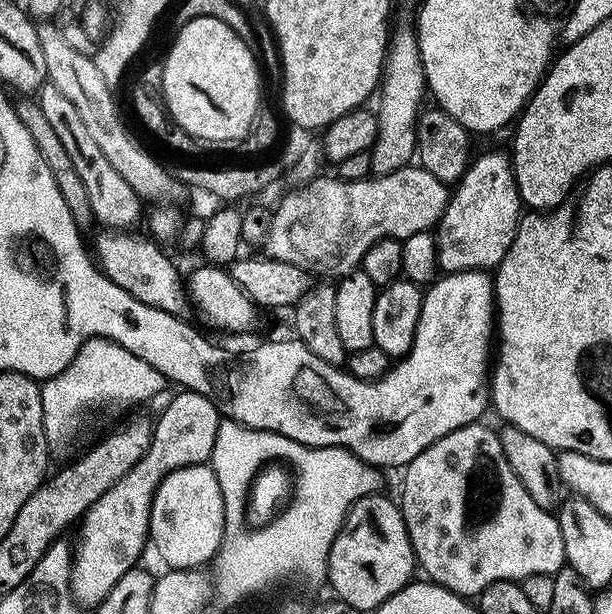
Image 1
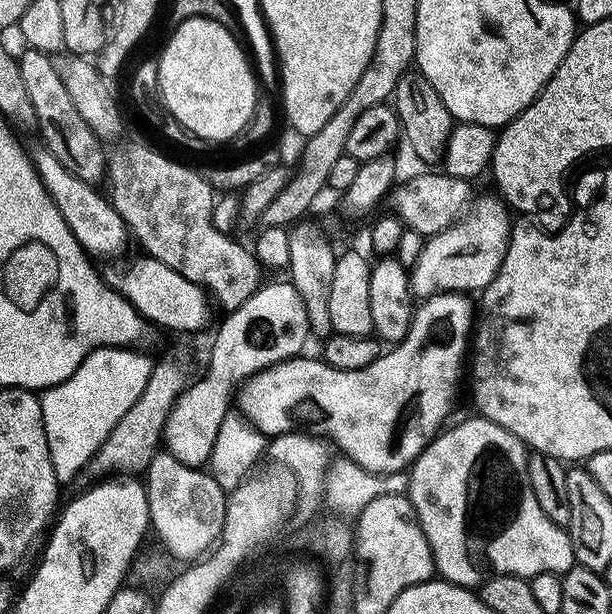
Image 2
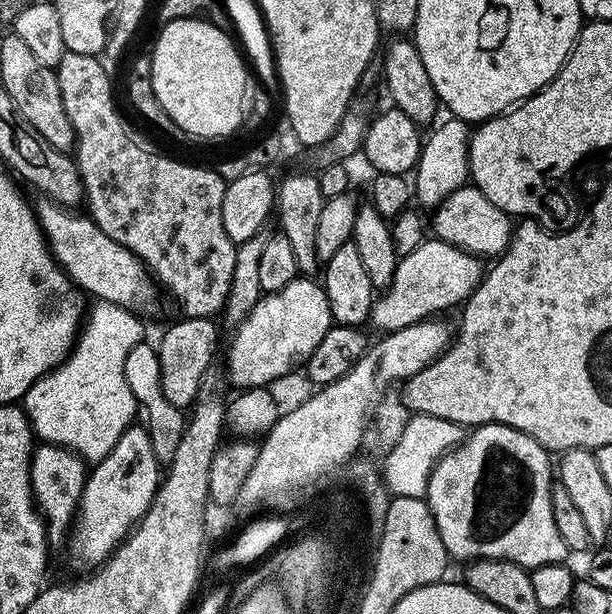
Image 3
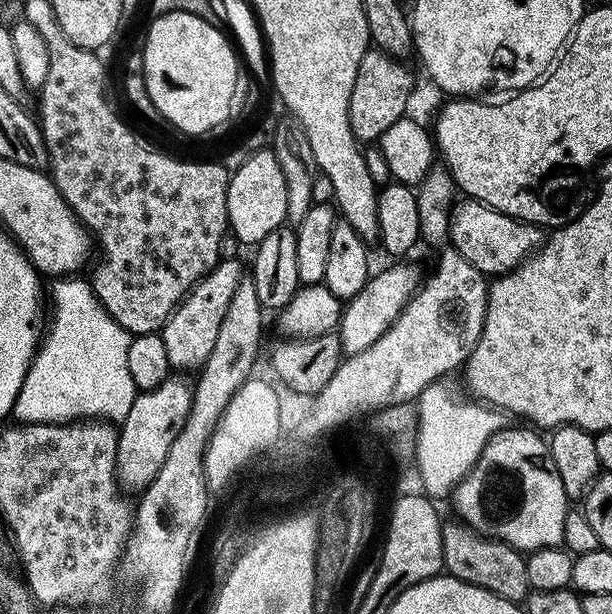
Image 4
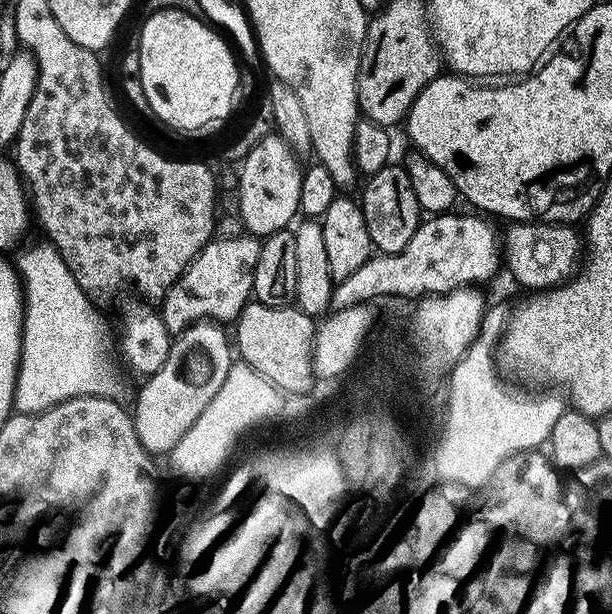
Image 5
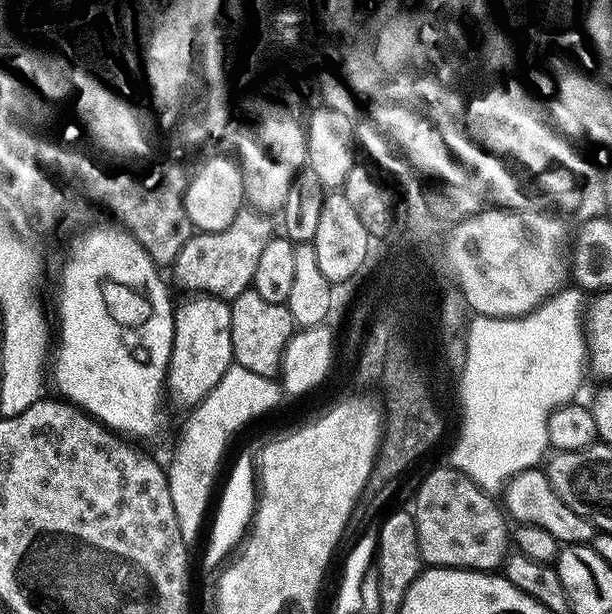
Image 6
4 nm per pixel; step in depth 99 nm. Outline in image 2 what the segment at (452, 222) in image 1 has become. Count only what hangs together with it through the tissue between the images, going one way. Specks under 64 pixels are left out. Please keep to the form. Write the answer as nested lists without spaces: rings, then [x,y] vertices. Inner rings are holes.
[[[477,195],[455,224],[425,239],[422,254],[410,270],[413,297],[429,298],[443,292],[476,294],[494,282],[502,258],[506,258],[513,221],[508,220],[509,209],[499,195],[491,195]]]

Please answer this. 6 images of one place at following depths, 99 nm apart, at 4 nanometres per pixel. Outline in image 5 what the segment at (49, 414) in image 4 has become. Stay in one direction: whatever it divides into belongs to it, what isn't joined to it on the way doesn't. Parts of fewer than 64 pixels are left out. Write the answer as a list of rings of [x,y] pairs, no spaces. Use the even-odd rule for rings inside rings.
[[[41,242],[33,248],[27,248],[14,260],[24,289],[24,345],[20,351],[20,369],[16,375],[16,393],[12,399],[15,411],[20,414],[45,412],[56,404],[79,396],[115,397],[116,372],[104,357],[104,324],[96,313],[97,305],[85,294],[82,286],[74,282],[70,266],[62,262],[53,244]]]

